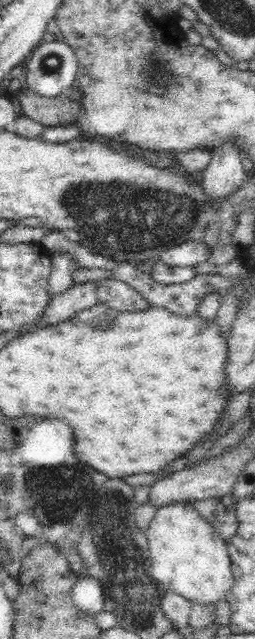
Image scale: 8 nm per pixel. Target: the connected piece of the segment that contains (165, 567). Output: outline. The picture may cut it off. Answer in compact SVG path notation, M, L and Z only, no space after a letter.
M192 501L176 503L159 507L157 514L150 520L145 530L152 558L151 574L166 589L183 596L191 604L216 605L220 600L226 600L234 583L232 560L228 553L227 543L215 528L197 513L192 506Z

